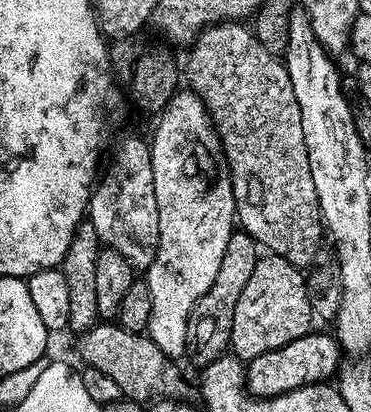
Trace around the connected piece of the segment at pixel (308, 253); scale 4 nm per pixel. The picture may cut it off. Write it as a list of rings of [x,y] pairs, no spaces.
[[[220,23],[204,29],[190,46],[191,58],[187,61],[185,77],[191,80],[190,88],[205,103],[211,122],[219,132],[231,172],[235,216],[242,232],[248,233],[274,256],[284,257],[289,264],[311,267],[316,264],[315,256],[319,253],[319,240],[324,240],[325,226],[319,216],[317,187],[313,187],[313,175],[309,171],[305,131],[301,131],[301,107],[297,107],[297,95],[293,95],[286,64],[270,54],[245,26]]]

